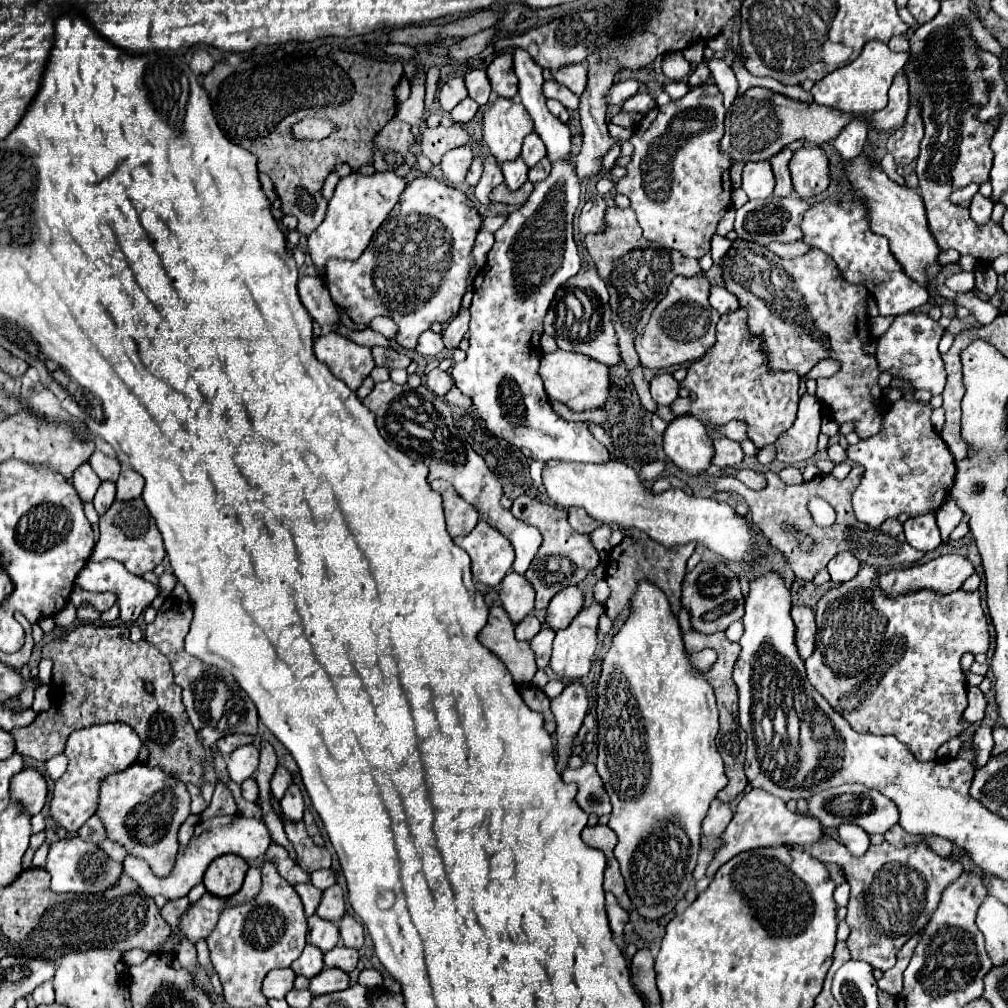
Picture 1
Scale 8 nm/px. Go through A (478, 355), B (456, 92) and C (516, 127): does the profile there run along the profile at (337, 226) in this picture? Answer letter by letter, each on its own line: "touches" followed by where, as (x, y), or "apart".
A: apart
B: apart
C: apart

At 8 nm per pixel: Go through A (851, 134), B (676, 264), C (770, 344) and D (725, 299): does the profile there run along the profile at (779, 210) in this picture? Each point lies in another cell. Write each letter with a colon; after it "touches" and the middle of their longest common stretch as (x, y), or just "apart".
A: apart
B: apart
C: touches (752, 241)
D: apart

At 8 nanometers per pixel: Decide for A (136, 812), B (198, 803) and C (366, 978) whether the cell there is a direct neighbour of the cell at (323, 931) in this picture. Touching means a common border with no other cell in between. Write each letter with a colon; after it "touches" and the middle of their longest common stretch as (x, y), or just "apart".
A: apart
B: apart
C: apart

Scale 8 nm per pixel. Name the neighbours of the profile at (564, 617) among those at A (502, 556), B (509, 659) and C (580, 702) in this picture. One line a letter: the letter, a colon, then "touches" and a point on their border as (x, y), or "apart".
A: apart
B: apart
C: apart

